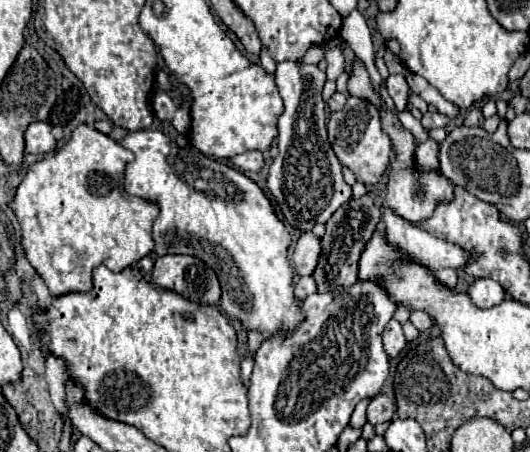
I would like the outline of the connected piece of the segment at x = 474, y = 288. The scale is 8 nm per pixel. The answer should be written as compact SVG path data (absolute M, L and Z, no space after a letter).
M474 279L474 281L468 285L466 293L470 295L472 303L474 303L476 307L480 307L480 309L494 307L494 305L502 303L504 297L506 297L504 291L502 291L502 287L500 287L500 283L494 281L494 279Z

